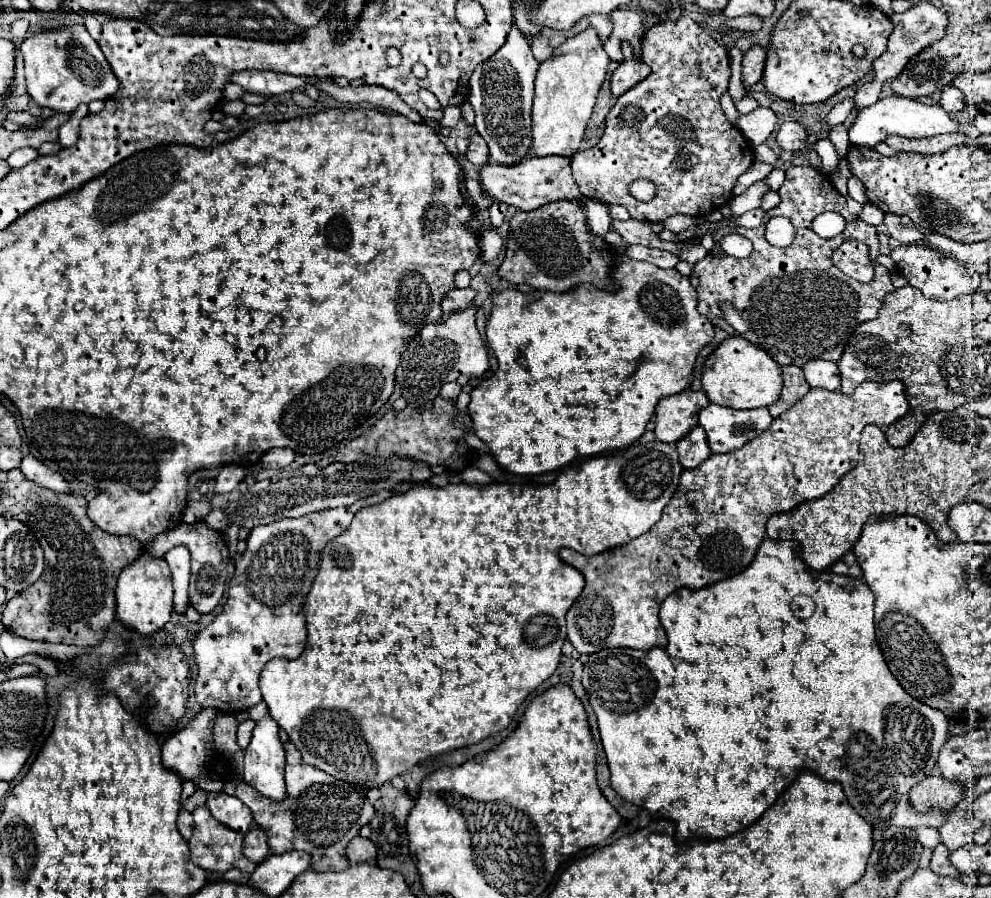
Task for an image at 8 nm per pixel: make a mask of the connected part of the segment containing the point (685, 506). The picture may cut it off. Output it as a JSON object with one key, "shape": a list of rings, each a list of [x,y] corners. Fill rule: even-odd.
{"shape":[[[864,381],[856,387],[856,391],[852,395],[844,395],[842,391],[826,391],[826,389],[818,389],[818,387],[812,387],[800,401],[796,401],[786,413],[782,413],[780,417],[776,417],[770,425],[770,429],[762,431],[754,441],[748,441],[742,449],[736,449],[734,453],[716,453],[716,455],[710,455],[702,465],[698,465],[696,469],[684,469],[682,471],[682,477],[680,477],[680,483],[678,483],[678,489],[672,497],[672,501],[666,505],[666,509],[662,511],[662,519],[654,525],[654,529],[650,529],[648,533],[636,537],[634,541],[628,541],[626,545],[622,547],[614,547],[614,549],[608,549],[604,553],[598,553],[594,557],[584,557],[572,549],[560,549],[560,557],[564,563],[568,565],[574,565],[578,571],[582,571],[582,575],[586,577],[586,587],[584,591],[580,593],[578,597],[578,603],[572,605],[572,609],[568,611],[568,639],[570,643],[574,645],[574,649],[578,653],[596,653],[598,649],[602,647],[632,647],[632,649],[642,649],[642,651],[648,651],[652,647],[662,647],[666,643],[666,631],[662,629],[660,625],[660,619],[658,619],[658,609],[662,605],[662,601],[674,593],[674,589],[680,589],[680,587],[690,587],[690,589],[702,589],[710,583],[716,583],[716,581],[722,581],[726,577],[734,577],[738,575],[740,571],[744,571],[750,561],[754,559],[762,539],[764,539],[764,529],[766,529],[766,521],[770,515],[774,513],[784,513],[784,511],[790,511],[794,509],[796,505],[800,505],[802,501],[808,501],[808,499],[816,499],[816,497],[822,497],[826,495],[854,465],[856,465],[856,455],[858,455],[858,443],[860,443],[860,433],[864,429],[864,425],[872,423],[872,425],[878,425],[882,429],[886,429],[888,425],[892,425],[894,421],[898,421],[902,415],[906,415],[910,409],[908,405],[908,399],[906,399],[906,391],[904,391],[904,385],[900,381],[894,381],[894,383],[872,383],[872,381]],[[606,603],[612,607],[612,627],[610,627],[610,633],[606,635]]]}

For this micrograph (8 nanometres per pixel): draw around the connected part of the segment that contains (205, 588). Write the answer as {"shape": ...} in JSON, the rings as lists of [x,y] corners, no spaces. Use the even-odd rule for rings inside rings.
{"shape":[[[196,521],[192,525],[180,523],[176,529],[166,531],[160,537],[156,537],[146,549],[150,549],[154,557],[162,557],[176,545],[186,545],[190,549],[190,555],[192,555],[190,603],[194,605],[194,609],[198,613],[210,613],[218,605],[218,601],[220,601],[220,597],[224,593],[226,579],[230,577],[230,563],[228,563],[230,555],[228,555],[228,547],[224,543],[224,537],[220,535],[220,531],[208,527],[204,521]]]}

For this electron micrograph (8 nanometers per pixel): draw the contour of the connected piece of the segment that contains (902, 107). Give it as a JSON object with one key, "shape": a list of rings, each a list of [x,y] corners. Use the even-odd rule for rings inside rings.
{"shape":[[[886,97],[880,99],[874,105],[868,105],[866,109],[858,109],[854,125],[850,125],[850,143],[854,145],[864,145],[864,147],[874,147],[876,143],[884,141],[886,135],[902,135],[902,137],[932,137],[940,133],[958,133],[962,127],[954,121],[950,121],[948,113],[940,105],[924,105],[908,97]]]}

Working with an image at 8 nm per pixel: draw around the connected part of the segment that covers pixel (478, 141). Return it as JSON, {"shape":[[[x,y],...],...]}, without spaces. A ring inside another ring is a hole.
{"shape":[[[474,133],[474,135],[470,137],[470,147],[468,147],[468,151],[466,151],[466,159],[468,159],[470,163],[474,163],[474,165],[486,165],[486,163],[490,161],[488,145],[486,145],[486,141],[484,141],[478,133]]]}

